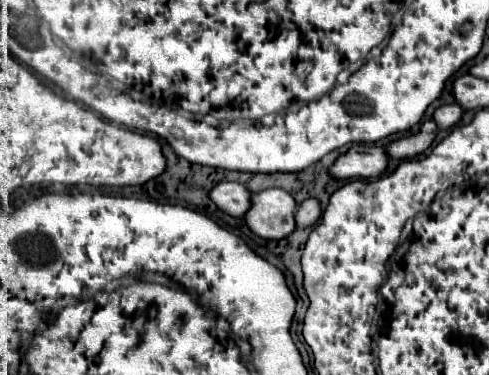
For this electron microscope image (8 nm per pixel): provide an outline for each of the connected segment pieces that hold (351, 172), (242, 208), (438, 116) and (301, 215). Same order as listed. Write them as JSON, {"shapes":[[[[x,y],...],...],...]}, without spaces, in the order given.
{"shapes":[[[[355,144],[329,166],[329,174],[337,180],[377,178],[387,168],[387,162],[389,156],[385,148],[375,144]]],[[[221,182],[211,188],[209,198],[217,204],[219,210],[227,212],[229,216],[243,216],[251,206],[249,190],[237,182]]],[[[459,104],[439,106],[439,108],[435,110],[435,114],[433,114],[437,128],[443,128],[443,130],[445,130],[445,128],[455,126],[455,124],[461,120],[461,116],[463,116],[463,110],[461,110],[461,106],[459,106]]],[[[315,198],[305,200],[305,202],[297,208],[297,212],[295,212],[295,222],[297,222],[297,228],[307,228],[307,226],[313,226],[313,224],[319,220],[319,214],[321,214],[319,200],[315,200]]]]}

